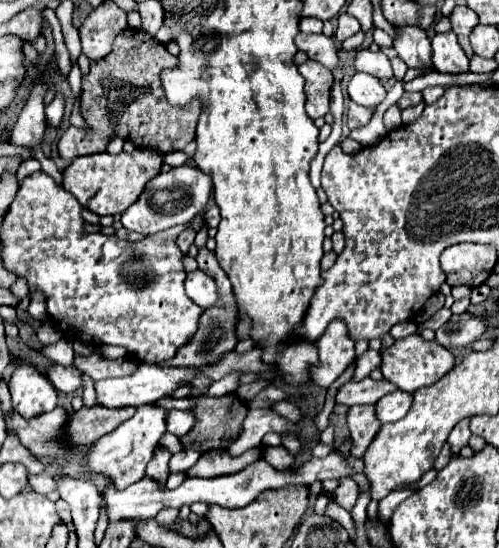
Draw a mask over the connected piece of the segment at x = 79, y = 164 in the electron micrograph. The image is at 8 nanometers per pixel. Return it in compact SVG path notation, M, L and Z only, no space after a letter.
M135 148L131 154L121 152L115 156L109 152L81 156L63 170L63 188L71 192L81 206L89 208L99 216L123 214L133 202L137 202L145 184L161 174L161 166L163 154L151 148Z

